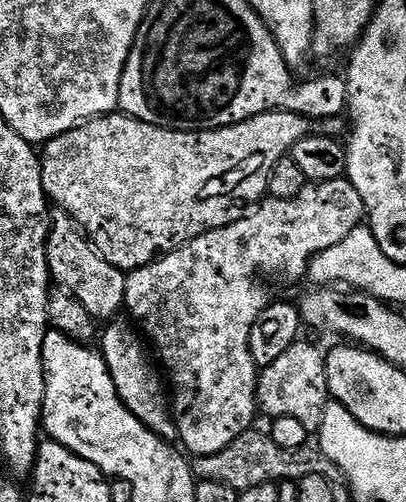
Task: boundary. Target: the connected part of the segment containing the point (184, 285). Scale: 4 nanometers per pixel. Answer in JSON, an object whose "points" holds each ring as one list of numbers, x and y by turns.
{"points":[[338,177,332,181,316,181,308,184,307,188,301,191,301,195,297,195,293,199,289,199,288,201,264,200,262,203,254,206,237,223,229,223,225,227,209,231,205,235,193,239,187,245,174,249,171,253,164,253,162,257,152,261,150,265,130,270,127,273,127,286,125,287,126,312,131,312,132,319,130,318,130,320,136,326,138,326,137,324,140,325,138,328,141,330,142,336,148,342,151,340,155,344,155,349,159,352,160,362,158,361,158,364,160,366,163,364,167,368,168,378,166,377,166,380,169,382,169,397,173,402,173,429,177,437,179,433,179,441,184,445,182,448,188,454,195,457,217,455,217,451,225,451,225,447,229,447,229,443,233,443,233,439,237,439,241,434,248,432,254,426,251,424,254,423,255,417,257,418,255,388,259,386,260,370,257,368,253,355,249,351,249,331,253,327,257,315,261,315,261,311,269,304,269,297,267,297,266,291,263,290,262,283,259,282,259,273,263,277,276,277,279,281,304,280,307,277,308,265,311,264,311,261,318,253,325,251,329,247,333,247,337,243,341,243,341,239,345,239,355,229,360,228,364,224,364,221,365,214,363,204,361,203,361,195,357,195,357,187,353,187,351,181,343,177]]}

